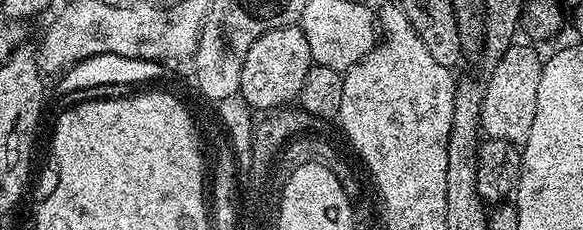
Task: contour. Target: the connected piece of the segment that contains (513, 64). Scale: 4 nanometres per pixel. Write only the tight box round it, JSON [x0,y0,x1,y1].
[481,41,542,144]

